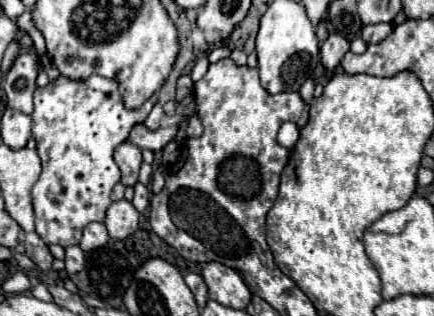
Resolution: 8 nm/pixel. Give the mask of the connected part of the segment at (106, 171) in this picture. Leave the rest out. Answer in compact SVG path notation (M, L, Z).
M91 75L85 81L59 77L33 95L33 137L43 163L43 173L33 187L33 209L37 235L45 245L77 245L83 227L91 221L103 221L111 205L111 189L119 183L119 167L113 161L117 145L125 143L131 129L145 121L157 95L141 109L125 109L119 85L113 79Z

